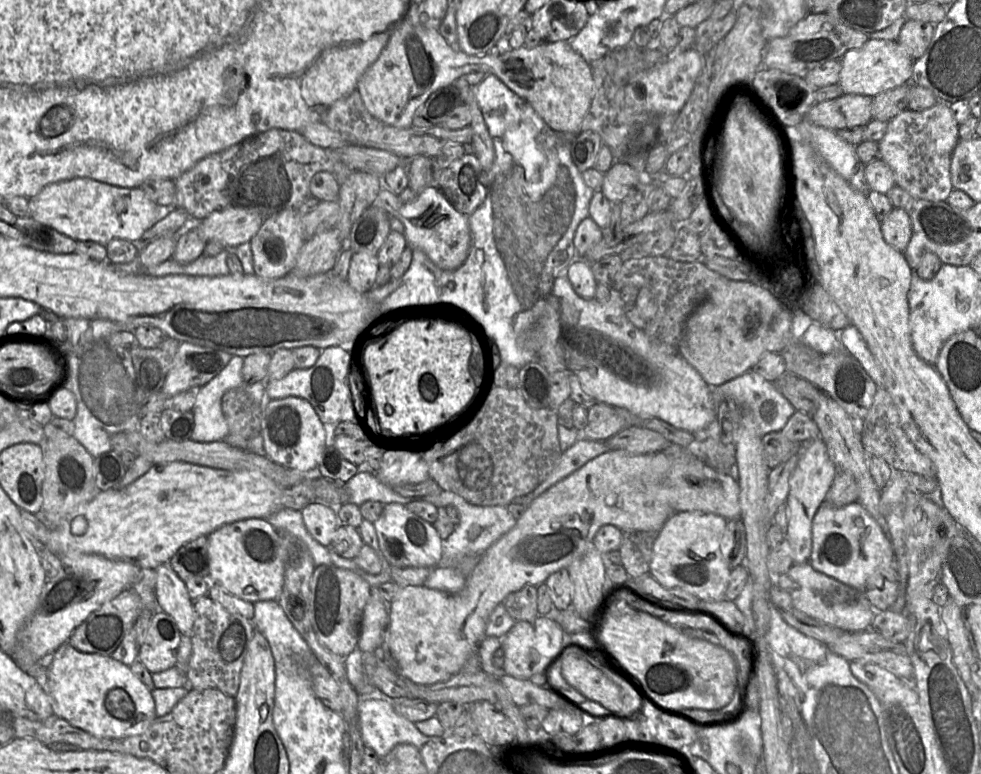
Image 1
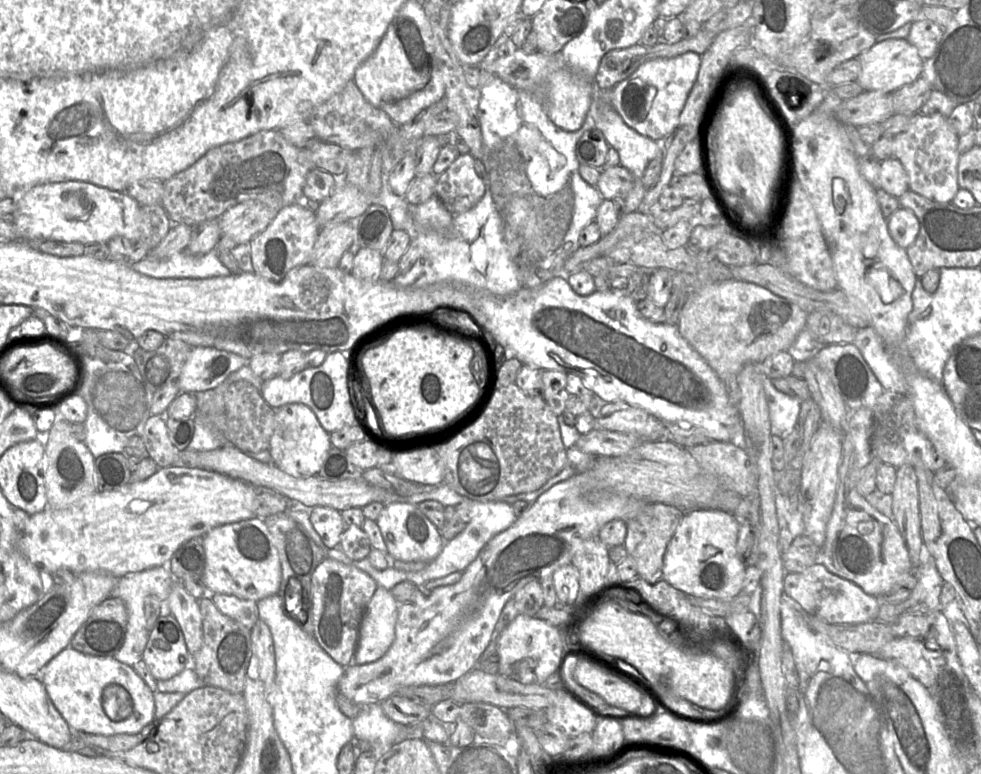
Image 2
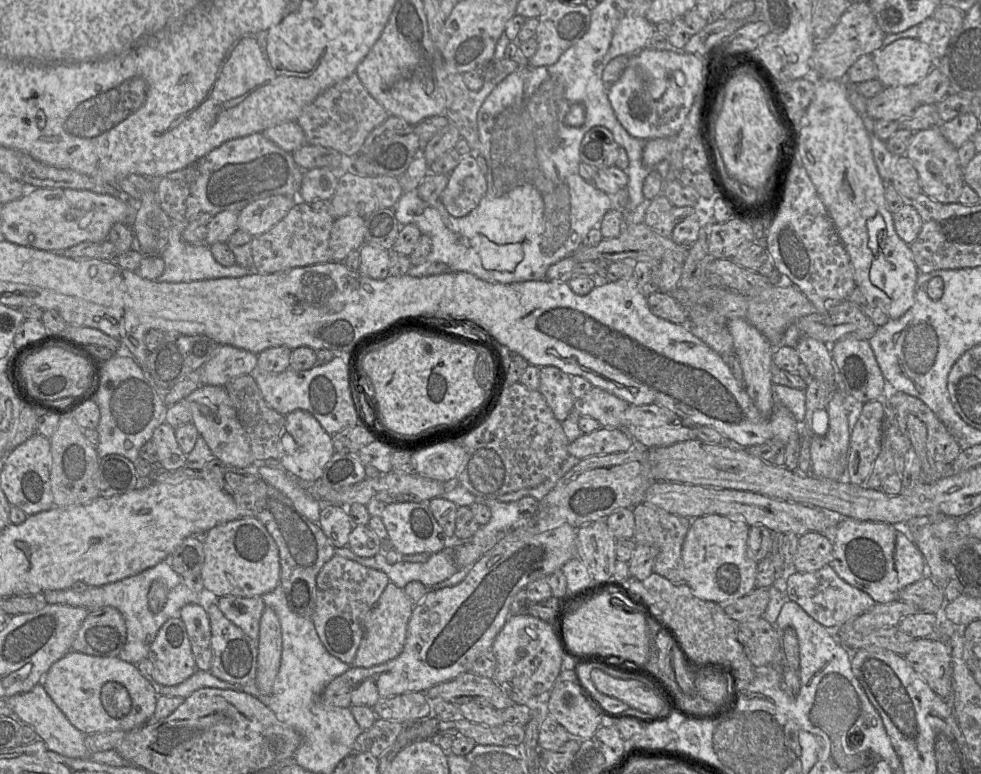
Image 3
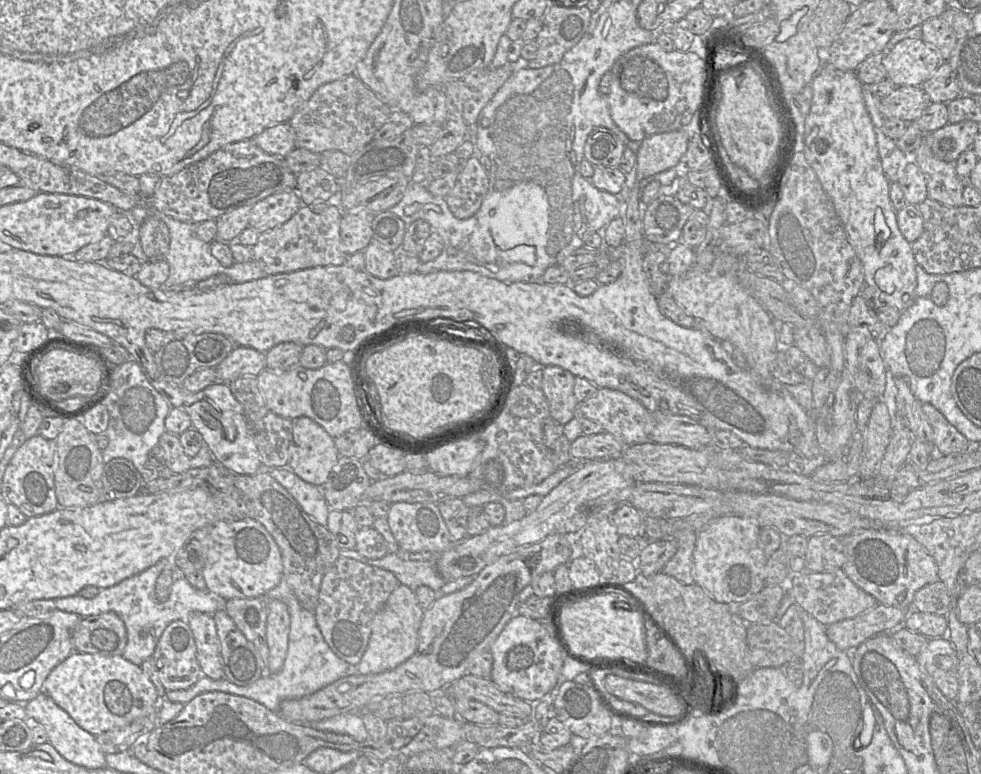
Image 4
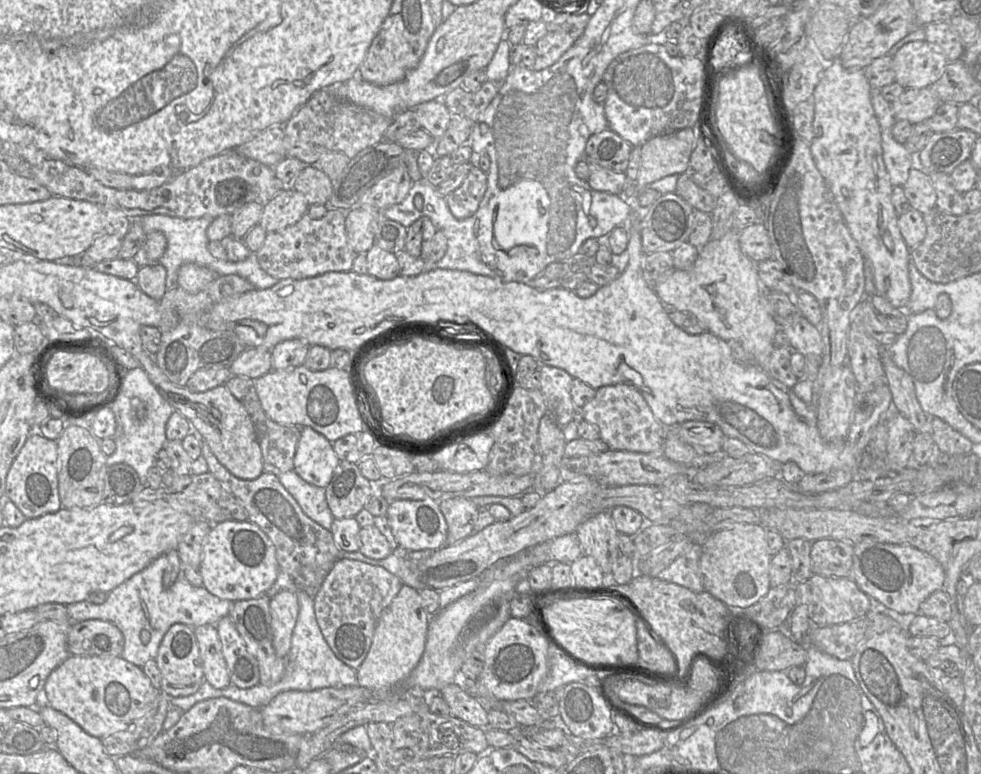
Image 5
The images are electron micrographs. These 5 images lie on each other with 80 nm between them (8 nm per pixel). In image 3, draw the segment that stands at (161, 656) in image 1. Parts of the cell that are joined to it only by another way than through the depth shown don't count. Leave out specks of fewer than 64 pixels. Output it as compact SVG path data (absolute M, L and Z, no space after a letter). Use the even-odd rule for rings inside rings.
M171 618L162 625L147 658L153 664L154 679L162 686L178 685L198 670L181 618Z

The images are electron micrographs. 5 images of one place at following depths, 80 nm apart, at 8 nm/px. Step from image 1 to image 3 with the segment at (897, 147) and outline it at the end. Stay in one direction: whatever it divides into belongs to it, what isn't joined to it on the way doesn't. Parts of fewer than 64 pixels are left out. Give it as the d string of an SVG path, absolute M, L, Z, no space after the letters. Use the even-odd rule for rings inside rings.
M938 126L914 132L905 156L918 173L922 193L940 203L958 203L965 182L957 149L942 135Z

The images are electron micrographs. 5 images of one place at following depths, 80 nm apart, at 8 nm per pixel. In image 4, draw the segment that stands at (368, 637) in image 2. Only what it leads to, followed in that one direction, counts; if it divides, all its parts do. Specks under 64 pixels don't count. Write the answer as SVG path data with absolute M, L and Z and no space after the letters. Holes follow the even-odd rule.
M399 583L372 619L366 650L356 665L358 674L382 673L397 667L410 658L418 648L419 627L423 613L424 610L419 606L414 590Z

